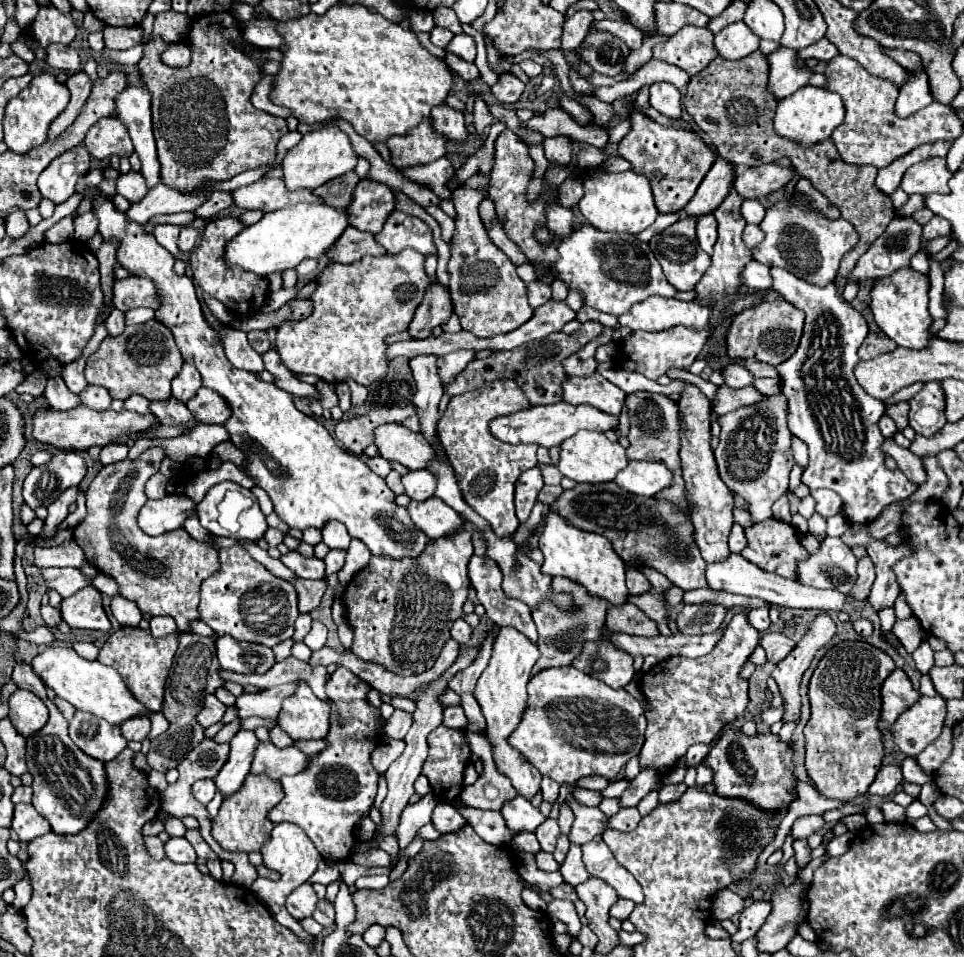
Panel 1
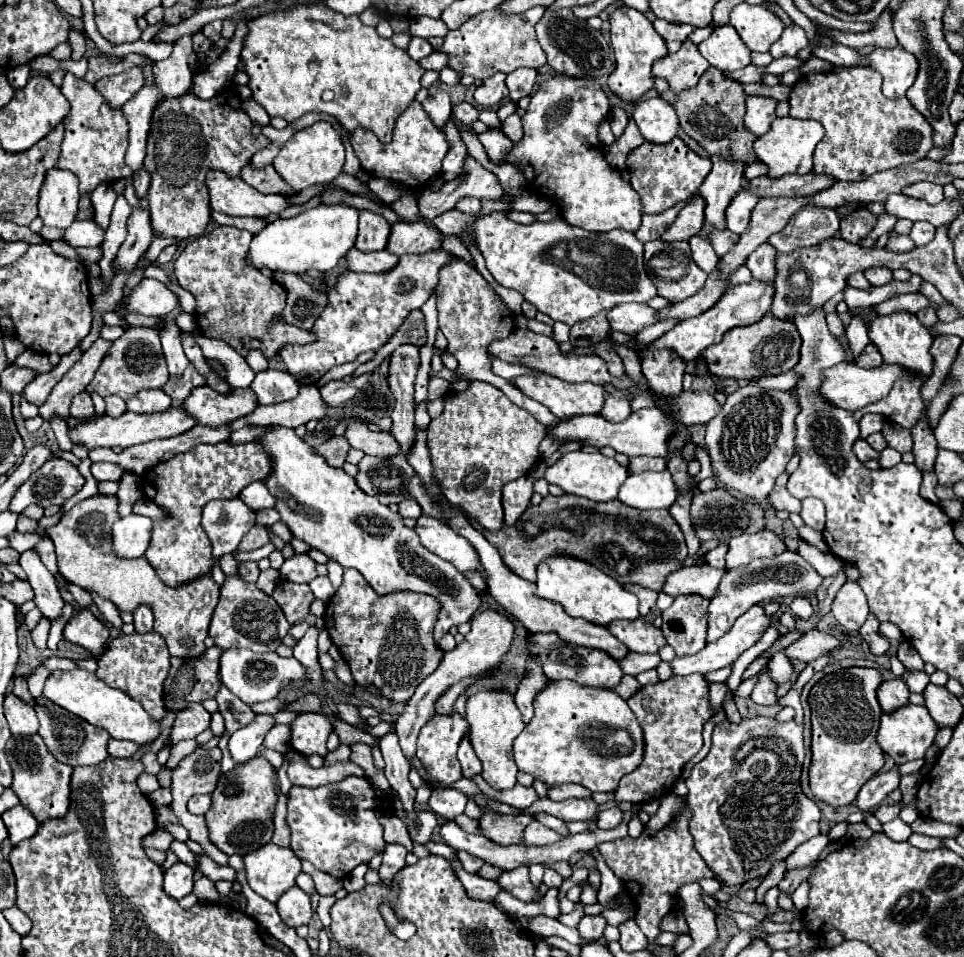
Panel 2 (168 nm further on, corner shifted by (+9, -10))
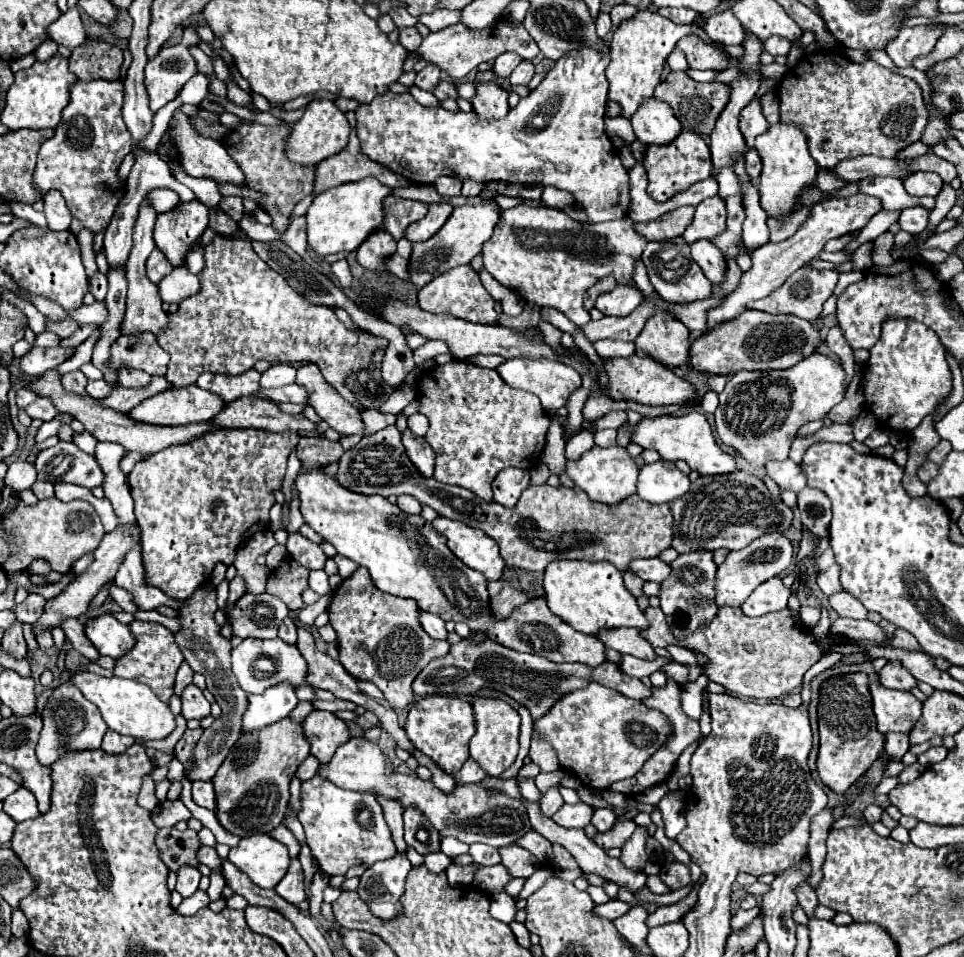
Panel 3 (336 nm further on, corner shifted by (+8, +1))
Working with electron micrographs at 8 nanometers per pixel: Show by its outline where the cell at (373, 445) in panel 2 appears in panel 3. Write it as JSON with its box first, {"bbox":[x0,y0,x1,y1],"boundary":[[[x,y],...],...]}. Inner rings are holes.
{"bbox":[296,365,364,435],"boundary":[[[302,365],[296,375],[296,385],[308,391],[308,405],[340,435],[364,435],[364,423],[358,409],[340,397],[316,365]]]}

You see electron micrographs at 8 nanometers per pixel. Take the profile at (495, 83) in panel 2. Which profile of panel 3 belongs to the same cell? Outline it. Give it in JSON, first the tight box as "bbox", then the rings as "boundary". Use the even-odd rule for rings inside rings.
{"bbox":[494,53,520,77],"boundary":[[[502,53],[500,57],[496,57],[496,63],[494,63],[494,73],[498,77],[510,77],[510,73],[516,69],[516,65],[520,63],[520,57],[516,53]]]}

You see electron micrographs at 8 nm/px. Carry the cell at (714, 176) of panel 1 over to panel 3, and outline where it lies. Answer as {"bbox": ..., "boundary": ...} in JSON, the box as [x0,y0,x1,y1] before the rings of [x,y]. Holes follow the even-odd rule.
{"bbox":[634,207,694,241],"boundary":[[[678,207],[648,223],[634,223],[634,229],[646,241],[670,241],[680,237],[694,217],[694,207]]]}

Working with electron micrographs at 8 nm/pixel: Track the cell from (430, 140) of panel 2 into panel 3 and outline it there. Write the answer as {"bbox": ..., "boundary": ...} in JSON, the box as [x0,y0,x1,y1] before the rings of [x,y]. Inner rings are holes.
{"bbox":[356,43,630,221],"boundary":[[[580,43],[578,49],[570,49],[564,57],[556,61],[556,65],[548,71],[546,79],[534,89],[528,97],[520,99],[516,107],[508,111],[502,119],[480,119],[474,111],[446,111],[442,107],[424,107],[414,101],[410,93],[384,93],[376,97],[368,105],[360,105],[356,109],[358,119],[358,139],[360,153],[364,153],[370,161],[376,161],[390,171],[404,175],[412,183],[432,185],[438,177],[448,175],[458,181],[506,181],[506,183],[522,183],[522,185],[544,185],[544,187],[560,187],[570,191],[576,197],[576,203],[588,213],[590,221],[608,221],[626,215],[630,205],[630,187],[628,173],[622,167],[618,153],[614,151],[610,137],[604,131],[604,113],[608,101],[608,81],[604,71],[610,63],[610,55]]]}

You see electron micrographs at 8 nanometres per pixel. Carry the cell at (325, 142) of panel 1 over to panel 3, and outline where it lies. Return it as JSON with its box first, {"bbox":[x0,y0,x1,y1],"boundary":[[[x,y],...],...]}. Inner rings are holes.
{"bbox":[286,99,350,165],"boundary":[[[314,99],[306,105],[306,111],[300,121],[290,125],[290,139],[286,143],[286,155],[294,163],[302,165],[316,165],[334,153],[342,151],[348,145],[350,125],[346,121],[346,115],[336,107],[334,101],[328,99]]]}

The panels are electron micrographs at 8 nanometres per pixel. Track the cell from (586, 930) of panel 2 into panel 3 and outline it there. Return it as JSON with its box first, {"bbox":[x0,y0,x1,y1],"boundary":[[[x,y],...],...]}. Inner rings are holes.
{"bbox":[594,901,630,919],"boundary":[[[608,901],[604,905],[594,907],[594,913],[600,917],[606,917],[606,919],[618,919],[618,917],[626,915],[628,911],[630,911],[630,905],[624,901]]]}

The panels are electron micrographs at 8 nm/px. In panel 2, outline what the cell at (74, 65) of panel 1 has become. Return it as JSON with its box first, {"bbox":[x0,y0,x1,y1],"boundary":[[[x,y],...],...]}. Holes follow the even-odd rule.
{"bbox":[57,72,131,194],"boundary":[[[71,72],[63,78],[63,94],[71,104],[71,112],[65,122],[65,138],[61,144],[61,156],[57,168],[75,172],[81,182],[81,194],[91,192],[99,182],[117,182],[131,176],[131,168],[125,164],[123,156],[127,150],[127,124],[121,116],[121,110],[111,110],[101,94],[91,88],[83,78],[73,76]]]}

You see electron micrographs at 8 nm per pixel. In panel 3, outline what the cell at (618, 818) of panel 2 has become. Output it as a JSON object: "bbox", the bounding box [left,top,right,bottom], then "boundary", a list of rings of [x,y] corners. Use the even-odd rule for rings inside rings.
{"bbox":[590,809,616,831],"boundary":[[[596,809],[590,821],[598,831],[608,831],[616,823],[616,815],[610,809]]]}

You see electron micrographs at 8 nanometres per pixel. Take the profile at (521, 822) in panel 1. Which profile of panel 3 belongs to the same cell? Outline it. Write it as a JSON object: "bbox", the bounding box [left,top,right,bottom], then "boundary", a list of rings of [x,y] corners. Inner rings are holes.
{"bbox":[554,803,594,829],"boundary":[[[564,803],[562,807],[560,807],[560,811],[558,813],[554,813],[554,821],[558,823],[558,825],[562,825],[562,827],[566,827],[566,829],[584,829],[588,823],[590,823],[590,817],[592,817],[592,813],[594,813],[594,809],[590,807],[590,805],[586,805],[586,803],[576,803],[576,805],[568,805],[568,803]]]}

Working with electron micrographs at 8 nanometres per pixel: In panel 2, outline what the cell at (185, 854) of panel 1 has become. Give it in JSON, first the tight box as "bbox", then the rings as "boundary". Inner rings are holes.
{"bbox":[165,860,193,898],"boundary":[[[177,860],[171,868],[165,870],[165,892],[173,898],[183,898],[193,890],[193,868]]]}

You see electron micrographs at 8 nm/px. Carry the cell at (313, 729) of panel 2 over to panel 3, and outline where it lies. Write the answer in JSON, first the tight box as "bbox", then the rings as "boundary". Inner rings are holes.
{"bbox":[302,711,352,765],"boundary":[[[312,711],[302,725],[310,741],[310,753],[320,761],[320,765],[330,763],[334,751],[352,737],[348,725],[328,711]]]}

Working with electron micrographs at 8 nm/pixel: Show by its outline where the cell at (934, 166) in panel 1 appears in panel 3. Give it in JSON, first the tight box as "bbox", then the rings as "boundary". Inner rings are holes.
{"bbox":[904,171,944,197],"boundary":[[[916,171],[904,181],[904,189],[914,195],[914,197],[936,197],[944,185],[944,181],[936,173],[926,173],[926,171]]]}

